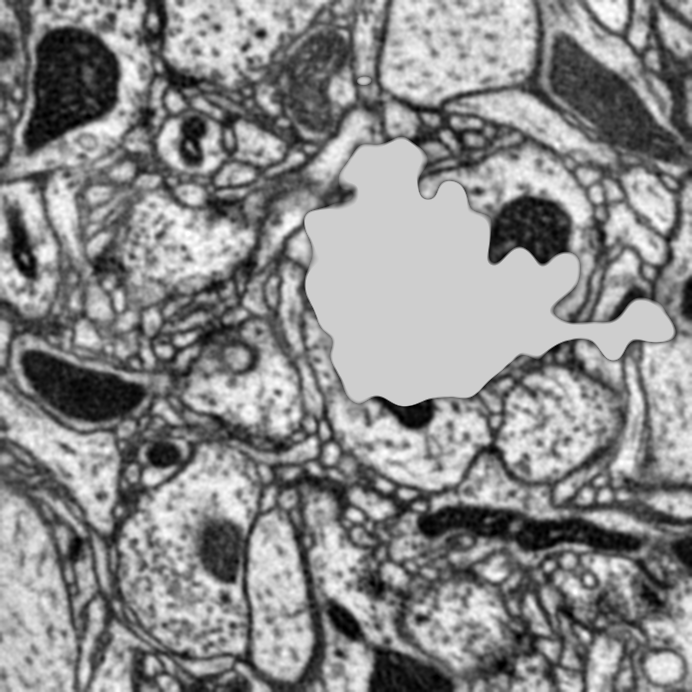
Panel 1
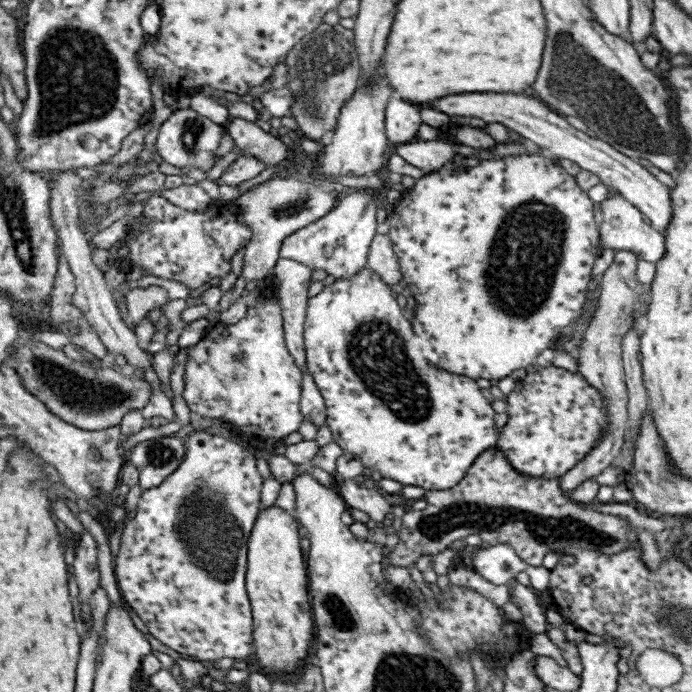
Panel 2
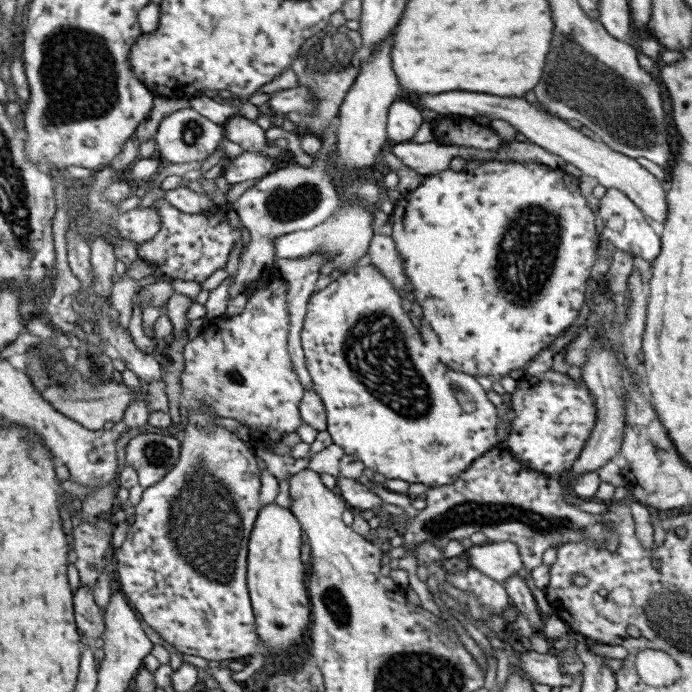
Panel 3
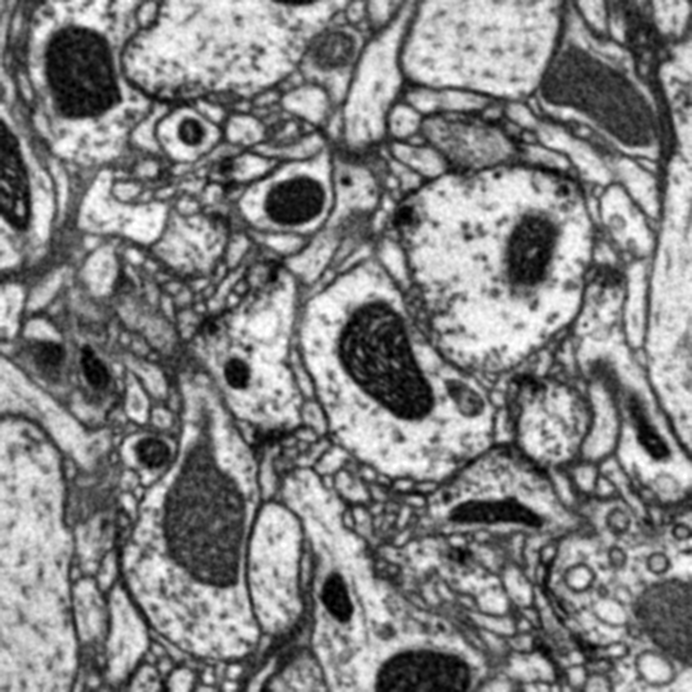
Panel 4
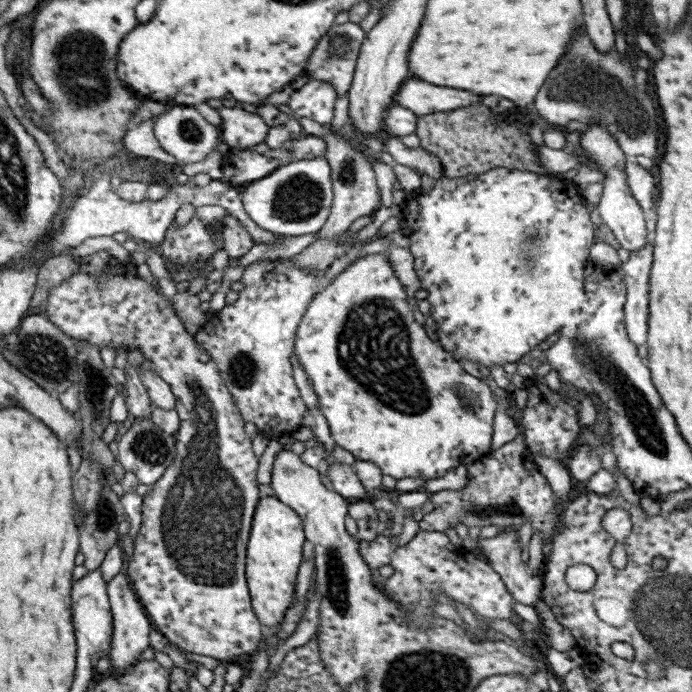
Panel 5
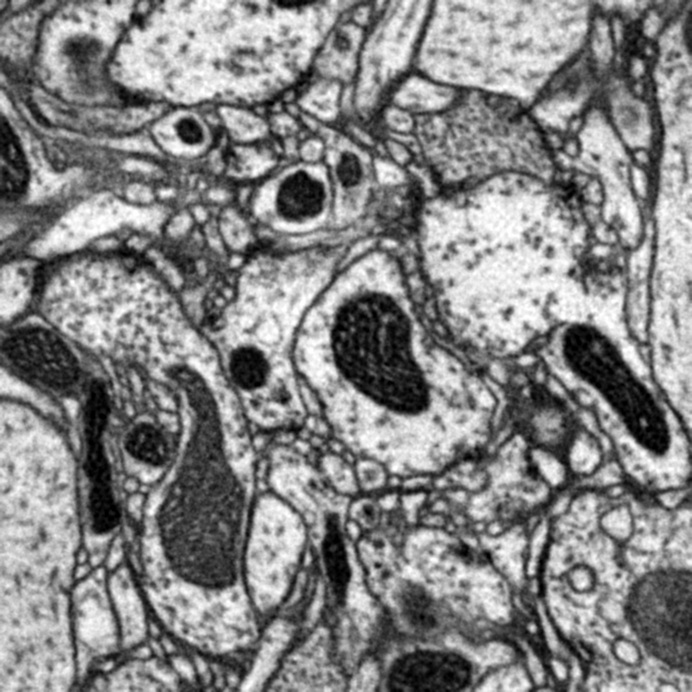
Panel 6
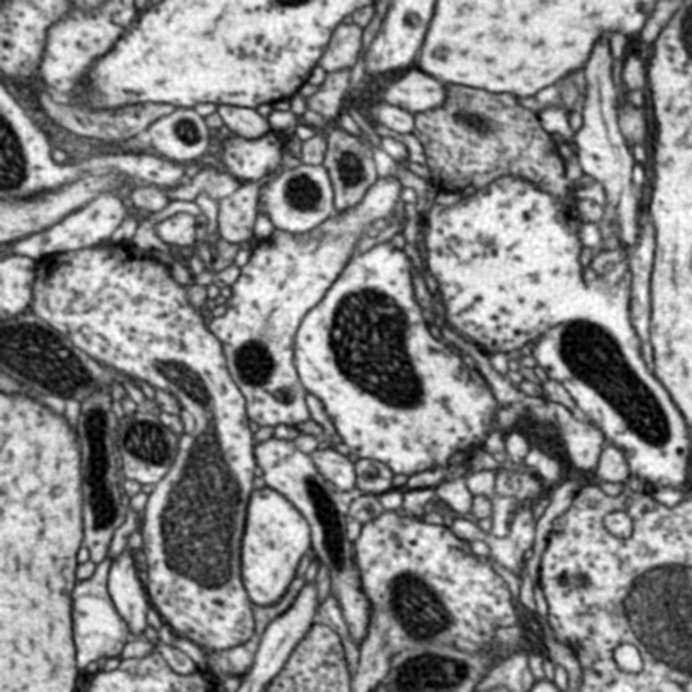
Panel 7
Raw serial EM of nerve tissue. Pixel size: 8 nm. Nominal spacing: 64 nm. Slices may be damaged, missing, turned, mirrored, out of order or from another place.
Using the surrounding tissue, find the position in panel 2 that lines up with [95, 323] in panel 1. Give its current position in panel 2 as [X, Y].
[95, 323]

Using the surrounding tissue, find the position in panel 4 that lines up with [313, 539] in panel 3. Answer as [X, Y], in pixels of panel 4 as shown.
[313, 539]

